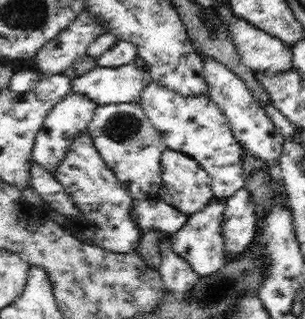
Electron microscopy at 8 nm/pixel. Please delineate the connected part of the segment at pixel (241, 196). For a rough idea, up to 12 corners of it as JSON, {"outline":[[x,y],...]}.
{"outline":[[246,188],[226,200],[223,252],[246,252],[256,233],[253,198]]}

